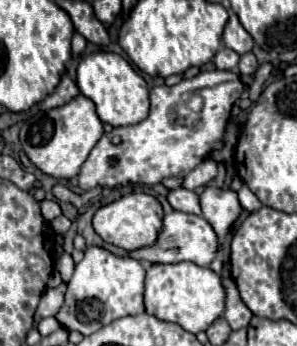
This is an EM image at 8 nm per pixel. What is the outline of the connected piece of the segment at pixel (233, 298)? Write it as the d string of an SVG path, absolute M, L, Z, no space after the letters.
M223 278L223 286L225 286L225 292L227 292L227 306L225 306L223 318L229 322L229 326L233 330L245 328L249 324L249 320L253 318L253 312L241 300L239 290L237 290L237 286L231 278Z

